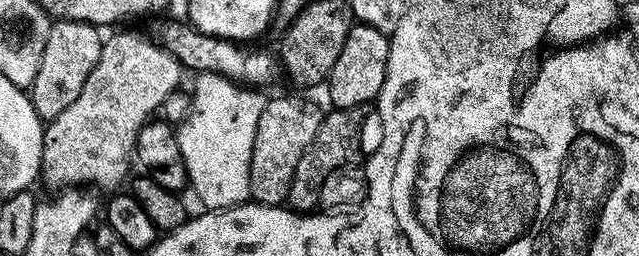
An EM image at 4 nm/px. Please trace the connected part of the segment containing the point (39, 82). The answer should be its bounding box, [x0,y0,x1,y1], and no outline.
[29,19,103,119]

